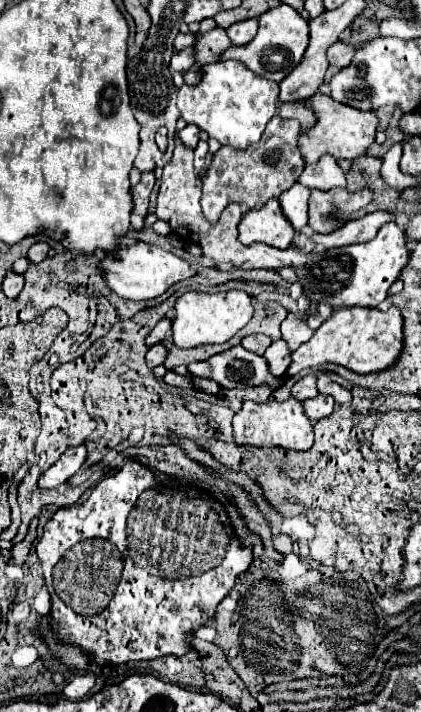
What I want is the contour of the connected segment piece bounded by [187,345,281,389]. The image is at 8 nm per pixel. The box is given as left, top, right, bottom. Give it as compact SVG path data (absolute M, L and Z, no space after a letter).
M241 345L227 349L207 361L191 363L187 365L187 371L193 377L207 377L219 383L219 387L233 389L233 387L279 387L281 381L277 381L269 369L267 361L261 355L249 353Z

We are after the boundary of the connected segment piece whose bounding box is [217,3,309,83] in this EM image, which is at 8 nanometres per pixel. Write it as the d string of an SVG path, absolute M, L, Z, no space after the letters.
M281 3L279 7L269 9L259 17L259 31L249 45L229 47L217 61L239 59L257 75L279 83L287 77L287 73L291 73L291 69L295 69L295 65L299 65L307 49L307 43L309 43L309 23L293 7L289 7L287 3Z

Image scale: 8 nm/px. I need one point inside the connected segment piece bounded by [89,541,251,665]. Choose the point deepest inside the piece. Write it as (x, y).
(164, 612)

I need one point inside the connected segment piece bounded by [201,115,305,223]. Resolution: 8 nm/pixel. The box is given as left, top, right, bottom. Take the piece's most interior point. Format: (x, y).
(250, 178)

